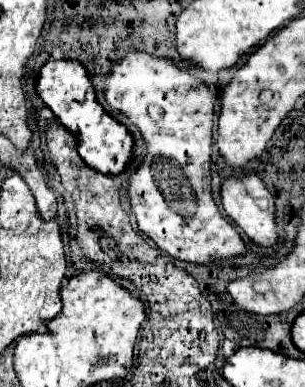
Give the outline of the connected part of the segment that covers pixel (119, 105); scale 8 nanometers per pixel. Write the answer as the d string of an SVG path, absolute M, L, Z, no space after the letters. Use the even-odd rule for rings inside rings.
M127 52L115 66L109 74L105 74L105 100L111 108L123 112L131 124L135 124L145 140L145 158L141 160L141 164L135 168L135 172L131 174L129 178L129 186L127 186L127 194L129 194L129 204L131 204L131 210L135 214L135 220L137 220L137 226L139 230L151 238L163 252L167 252L169 256L173 258L179 258L179 260L187 260L187 262L197 262L197 264L209 264L211 256L213 258L233 258L233 256L239 256L239 254L245 254L245 242L241 240L239 232L229 224L229 220L225 220L225 216L219 212L217 204L213 202L213 196L211 196L211 144L213 144L213 112L215 112L215 94L209 90L209 86L205 86L203 82L195 80L193 74L187 70L187 68L181 68L177 66L173 60L169 58L161 58L161 56L151 56L147 52Z

